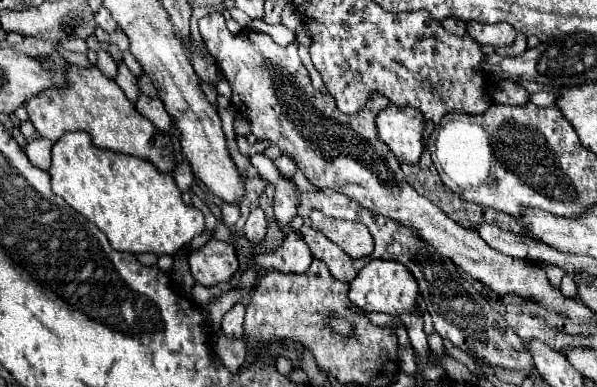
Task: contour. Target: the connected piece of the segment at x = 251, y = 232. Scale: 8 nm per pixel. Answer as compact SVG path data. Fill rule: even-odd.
M258 207L258 209L252 209L248 221L246 221L246 227L244 227L244 237L250 241L250 243L260 243L266 235L266 217L264 217L264 211Z

